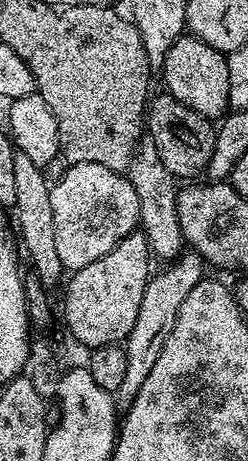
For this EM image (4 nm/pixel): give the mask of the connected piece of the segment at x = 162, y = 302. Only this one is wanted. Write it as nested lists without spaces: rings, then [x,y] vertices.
[[[183,252],[176,260],[163,266],[158,273],[153,272],[149,276],[146,291],[143,292],[142,302],[138,307],[138,316],[134,321],[134,327],[131,328],[130,335],[124,342],[126,351],[126,370],[125,378],[122,379],[118,391],[113,394],[115,409],[119,414],[127,413],[133,405],[138,391],[142,389],[146,378],[150,375],[151,368],[154,367],[155,360],[161,354],[161,347],[164,346],[166,339],[173,330],[174,319],[182,305],[182,300],[193,290],[200,280],[203,280],[205,262],[197,253]]]

